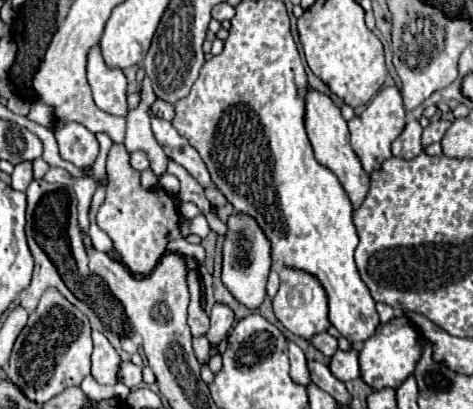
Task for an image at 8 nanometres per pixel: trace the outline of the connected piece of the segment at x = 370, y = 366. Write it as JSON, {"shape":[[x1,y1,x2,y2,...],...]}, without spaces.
{"shape":[[397,316,387,324,381,324,377,328,377,334,363,342,363,348,359,352,359,366,361,366,361,378,365,384,369,384,373,390,393,388,397,390,415,370,415,364,421,356,425,340,421,332,405,318]]}

